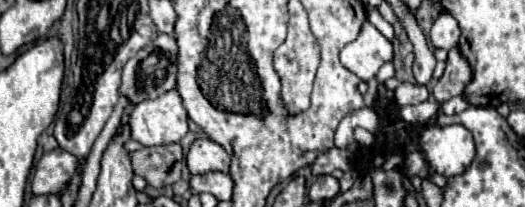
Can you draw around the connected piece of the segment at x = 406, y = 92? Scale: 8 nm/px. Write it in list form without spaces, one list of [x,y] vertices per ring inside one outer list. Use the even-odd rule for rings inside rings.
[[[402,82],[402,84],[394,90],[394,98],[398,98],[398,104],[400,104],[400,106],[420,104],[420,102],[428,100],[428,90],[426,90],[426,86]]]

